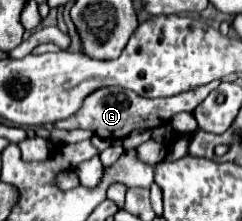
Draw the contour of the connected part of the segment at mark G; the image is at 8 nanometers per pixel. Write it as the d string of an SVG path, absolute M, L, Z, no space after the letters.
M214 80L202 87L196 87L192 91L186 91L184 95L174 95L172 99L146 99L146 97L140 97L122 87L102 87L100 91L94 91L92 95L88 95L88 99L84 99L84 103L82 103L80 111L76 111L76 115L62 119L60 123L54 123L54 127L58 127L58 129L88 129L96 137L110 139L110 141L124 139L132 131L160 127L162 123L168 123L176 113L194 111L204 101L204 95L208 95L214 87L218 87L220 82L220 80Z

